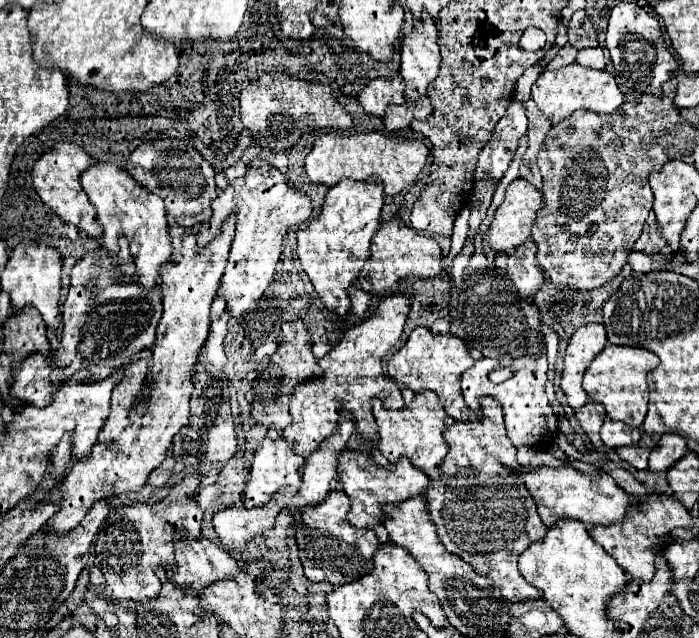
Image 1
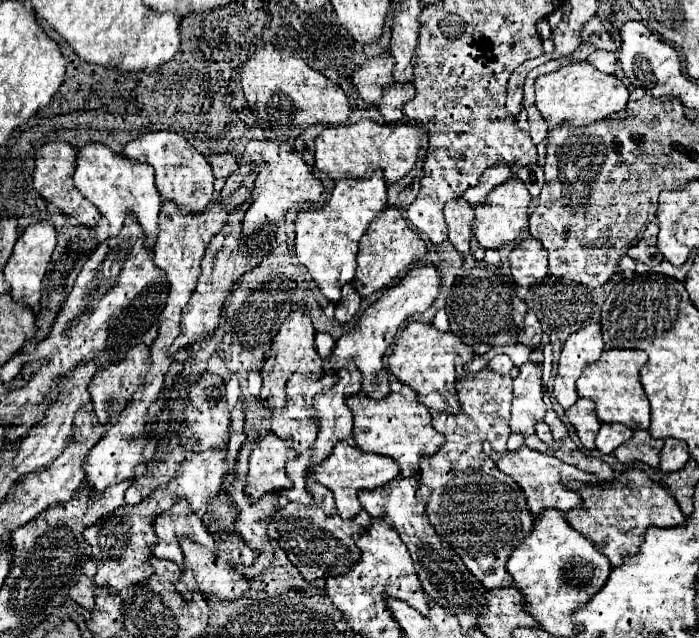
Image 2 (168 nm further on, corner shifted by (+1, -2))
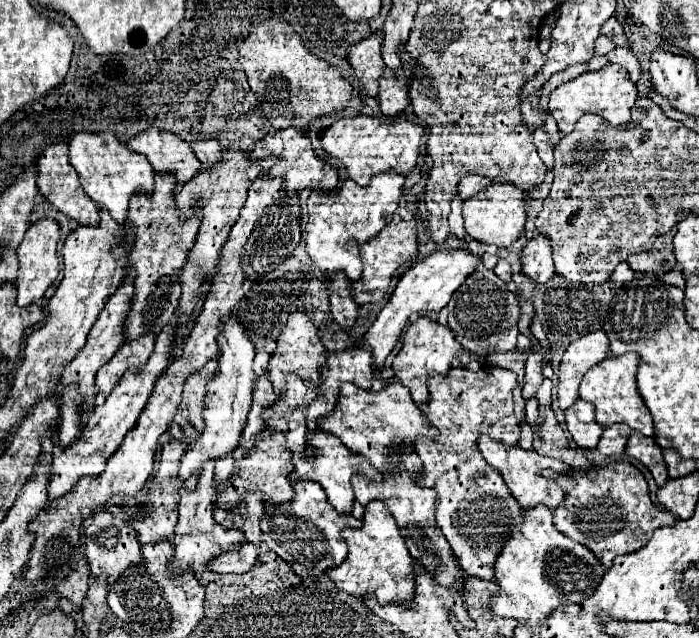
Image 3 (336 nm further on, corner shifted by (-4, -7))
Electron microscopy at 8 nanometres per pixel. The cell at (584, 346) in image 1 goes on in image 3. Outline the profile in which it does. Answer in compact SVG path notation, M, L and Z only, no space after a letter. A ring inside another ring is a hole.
M603 331L589 333L573 341L563 353L559 365L559 407L561 411L569 409L577 399L577 387L583 379L583 373L603 361L609 353L609 341Z

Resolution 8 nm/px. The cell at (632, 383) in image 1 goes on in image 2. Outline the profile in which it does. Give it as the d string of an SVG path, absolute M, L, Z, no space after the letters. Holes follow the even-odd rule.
M604 350L600 360L584 368L576 382L576 392L578 396L594 400L596 416L600 422L620 422L632 430L648 430L650 408L638 374L642 364L646 364L646 352L642 350Z

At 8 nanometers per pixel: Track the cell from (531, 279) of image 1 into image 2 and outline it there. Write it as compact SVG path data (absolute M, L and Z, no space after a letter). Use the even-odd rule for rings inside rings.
M532 236L522 240L508 260L518 286L534 286L534 282L540 282L548 274L548 254Z

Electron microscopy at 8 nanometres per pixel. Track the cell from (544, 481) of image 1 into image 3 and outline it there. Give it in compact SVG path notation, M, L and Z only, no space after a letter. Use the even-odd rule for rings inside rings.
M481 435L477 443L479 443L479 451L483 453L485 461L489 465L493 465L503 475L511 495L519 501L519 505L523 509L531 509L531 507L535 507L539 503L555 509L565 501L565 493L557 485L551 485L549 479L541 473L541 470L544 469L551 469L557 474L564 473L569 467L563 462L539 455L535 451L525 451L519 445L503 445L503 443L491 439L489 435Z

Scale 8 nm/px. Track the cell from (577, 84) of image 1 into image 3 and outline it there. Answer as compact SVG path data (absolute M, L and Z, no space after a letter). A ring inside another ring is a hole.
M605 65L599 71L587 71L579 77L559 85L549 95L549 111L557 121L557 127L563 135L571 133L575 123L585 113L597 113L603 119L607 119L615 127L623 127L631 119L631 107L637 101L637 89L635 83L631 83L619 65Z

